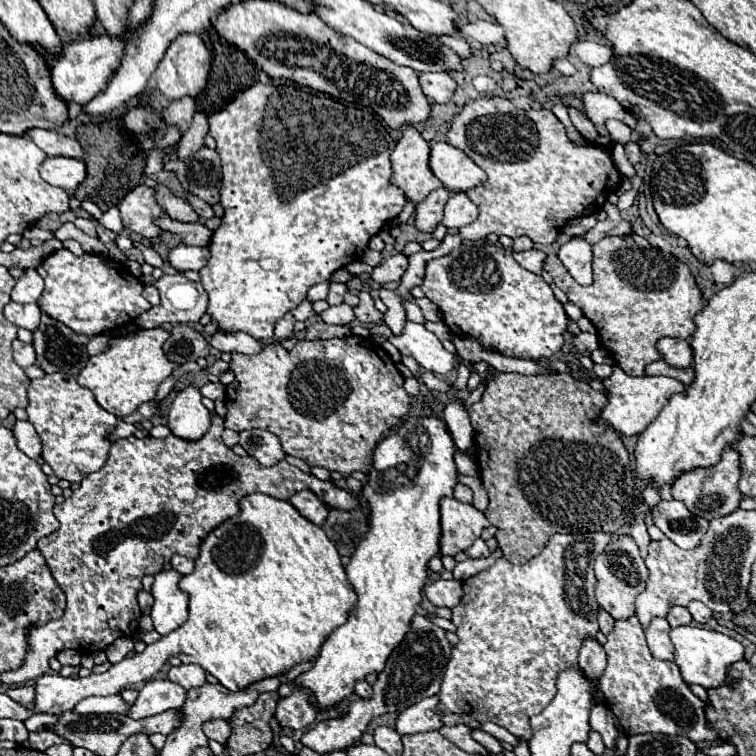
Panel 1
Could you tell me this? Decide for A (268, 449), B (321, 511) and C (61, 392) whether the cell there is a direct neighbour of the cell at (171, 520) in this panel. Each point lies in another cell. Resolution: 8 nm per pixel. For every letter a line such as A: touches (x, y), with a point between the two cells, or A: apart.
A: touches (261, 464)
B: touches (314, 494)
C: touches (100, 467)

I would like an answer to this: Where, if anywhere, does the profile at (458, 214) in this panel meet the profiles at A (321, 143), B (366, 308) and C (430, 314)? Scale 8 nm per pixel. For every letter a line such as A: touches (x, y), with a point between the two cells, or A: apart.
A: apart
B: apart
C: apart

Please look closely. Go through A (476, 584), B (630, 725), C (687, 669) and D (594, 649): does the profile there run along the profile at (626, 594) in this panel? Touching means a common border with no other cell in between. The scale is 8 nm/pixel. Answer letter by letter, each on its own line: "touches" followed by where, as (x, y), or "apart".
A: touches (594, 571)
B: touches (626, 618)
C: apart
D: apart

